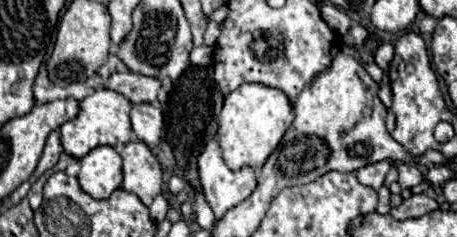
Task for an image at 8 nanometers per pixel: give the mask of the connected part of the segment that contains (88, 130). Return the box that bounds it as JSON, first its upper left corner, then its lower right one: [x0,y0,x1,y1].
[61,88,131,158]

